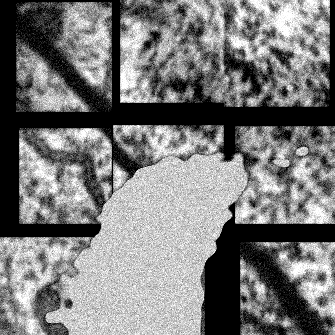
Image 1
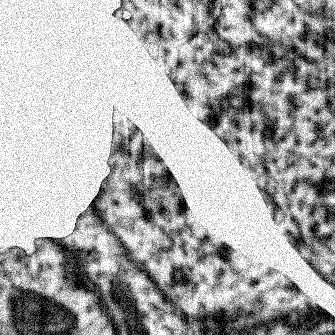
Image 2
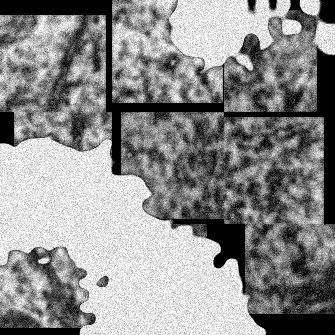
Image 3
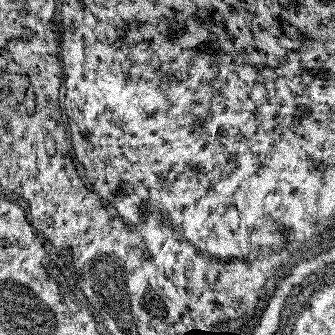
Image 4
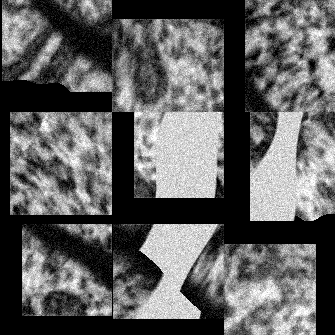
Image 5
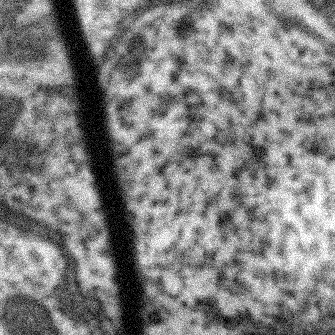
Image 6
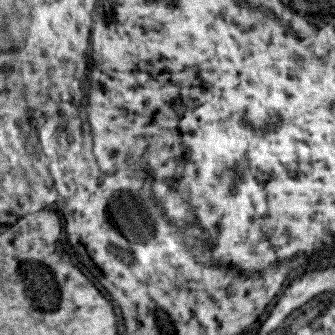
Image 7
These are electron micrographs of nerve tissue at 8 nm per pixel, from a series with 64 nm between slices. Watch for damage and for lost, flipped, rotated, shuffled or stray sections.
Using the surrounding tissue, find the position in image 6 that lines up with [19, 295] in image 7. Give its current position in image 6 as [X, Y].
[7, 334]

